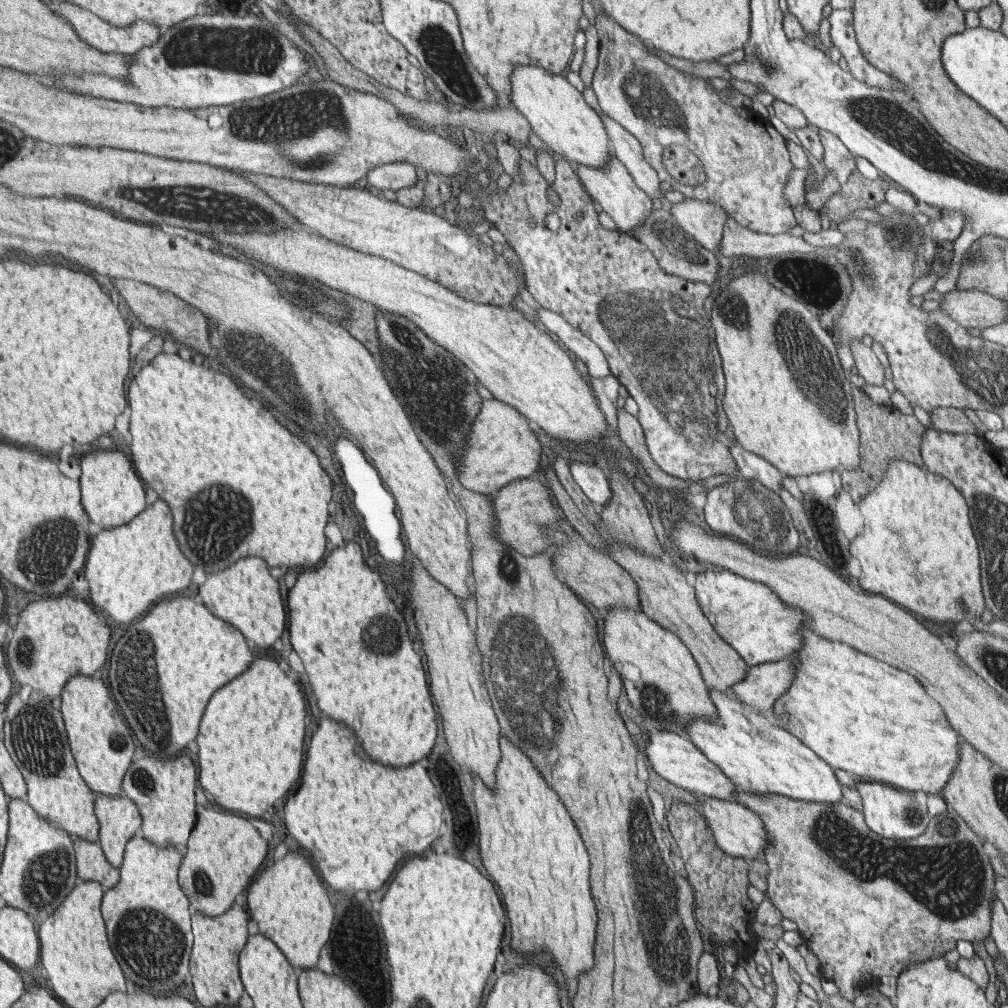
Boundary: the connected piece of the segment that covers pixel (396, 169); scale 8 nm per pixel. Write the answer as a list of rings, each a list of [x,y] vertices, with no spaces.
[[[390,162],[370,170],[367,180],[374,188],[402,190],[416,184],[416,169],[410,162]]]

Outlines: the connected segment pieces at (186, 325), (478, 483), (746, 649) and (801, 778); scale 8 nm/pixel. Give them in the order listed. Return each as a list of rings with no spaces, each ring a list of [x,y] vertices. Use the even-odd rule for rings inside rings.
[[[111,278],[113,285],[121,295],[124,304],[130,306],[134,315],[146,327],[156,332],[170,332],[178,340],[180,346],[187,346],[190,349],[198,350],[198,352],[212,352],[210,345],[210,327],[208,319],[202,311],[197,307],[190,305],[182,300],[178,295],[163,291],[158,287],[150,285],[150,283],[135,281],[134,279]]]
[[[494,398],[486,399],[485,405],[481,408],[481,413],[478,414],[478,422],[473,425],[473,430],[470,432],[468,446],[460,457],[457,456],[459,458],[457,474],[462,485],[468,490],[492,495],[512,481],[531,477],[540,470],[540,466],[542,466],[540,464],[542,462],[542,446],[538,442],[535,432],[533,432],[533,427],[528,424],[528,420],[513,407],[510,407],[508,403]]]
[[[703,568],[693,572],[691,578],[696,587],[697,600],[708,616],[709,622],[716,628],[717,633],[727,643],[730,643],[738,654],[741,654],[750,667],[790,658],[794,652],[798,652],[802,648],[802,628],[807,627],[804,623],[806,615],[802,613],[802,609],[798,609],[794,605],[786,605],[786,602],[778,597],[778,593],[773,587],[730,571],[714,572],[706,571]]]
[[[709,690],[714,705],[718,709],[718,718],[716,720],[714,718],[712,720],[696,718],[694,722],[690,722],[690,725],[686,726],[687,738],[704,751],[710,761],[717,763],[724,773],[729,775],[739,790],[746,790],[748,794],[752,794],[752,792],[762,794],[762,796],[782,794],[782,796],[794,800],[808,802],[832,803],[844,800],[844,794],[842,794],[844,786],[840,785],[836,779],[835,769],[823,761],[813,750],[802,744],[798,737],[781,728],[770,717],[746,708],[742,702],[726,695],[725,692]]]

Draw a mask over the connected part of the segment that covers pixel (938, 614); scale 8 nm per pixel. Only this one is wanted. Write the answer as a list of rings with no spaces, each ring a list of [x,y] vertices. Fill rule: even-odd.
[[[892,459],[882,478],[882,482],[878,484],[878,488],[874,492],[870,492],[862,502],[860,502],[860,512],[864,516],[864,532],[854,538],[850,544],[850,553],[858,562],[860,562],[860,570],[862,573],[858,577],[858,584],[862,591],[869,591],[876,595],[882,595],[890,601],[893,601],[905,610],[908,610],[919,619],[924,618],[930,620],[934,624],[946,624],[946,622],[955,622],[958,625],[964,625],[968,628],[980,623],[982,612],[985,610],[985,600],[983,597],[983,588],[980,584],[982,578],[979,560],[979,551],[972,524],[970,522],[970,508],[963,494],[960,494],[956,487],[946,478],[941,478],[931,474],[925,467],[918,467],[903,459]]]

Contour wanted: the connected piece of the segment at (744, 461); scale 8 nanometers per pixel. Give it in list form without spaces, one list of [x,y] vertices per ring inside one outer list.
[[[736,438],[730,443],[730,452],[736,464],[738,464],[739,473],[744,480],[756,480],[763,483],[770,490],[778,490],[782,486],[782,480],[785,476],[780,473],[772,464],[769,464],[762,456],[746,450],[738,444]]]

